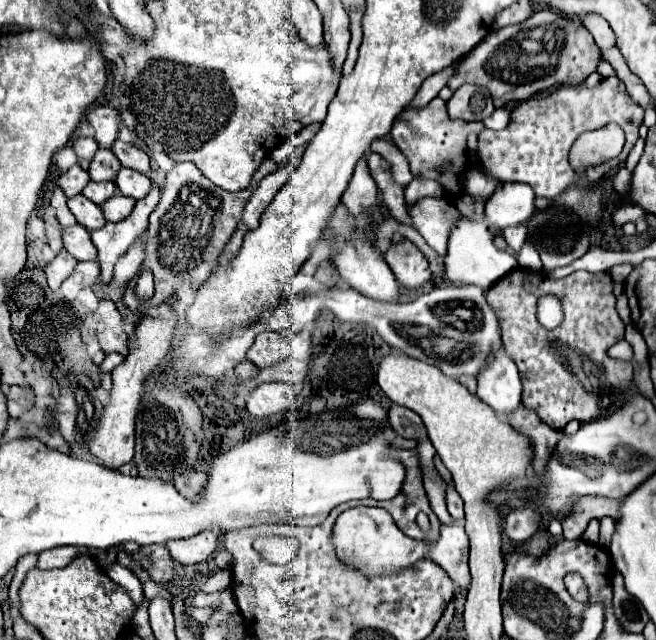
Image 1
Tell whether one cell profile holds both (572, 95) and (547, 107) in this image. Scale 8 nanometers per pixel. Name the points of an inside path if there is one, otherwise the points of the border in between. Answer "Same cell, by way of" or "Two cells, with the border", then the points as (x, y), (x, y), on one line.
Same cell, by way of (559, 98)

